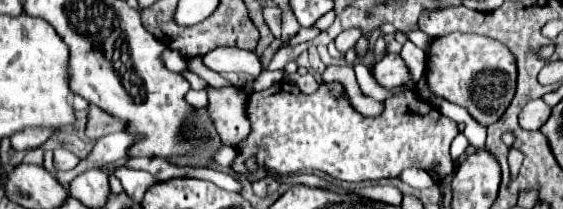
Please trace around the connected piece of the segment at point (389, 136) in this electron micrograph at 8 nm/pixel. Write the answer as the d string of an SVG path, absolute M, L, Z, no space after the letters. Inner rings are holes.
M387 54L383 56L375 66L373 66L373 78L379 86L387 90L395 88L407 88L405 92L393 94L391 98L383 100L383 112L379 116L363 116L357 112L349 100L345 100L345 88L341 82L333 84L321 84L319 90L311 96L305 96L297 86L289 82L279 82L267 90L253 92L249 96L249 106L247 106L247 116L251 120L251 134L245 142L239 146L237 160L233 164L235 172L243 172L251 182L265 178L269 170L275 170L279 174L293 174L297 170L323 170L331 174L337 180L345 182L363 182L363 180L381 180L381 178L399 178L399 174L407 168L423 168L423 170L433 170L439 178L453 174L453 160L449 156L449 146L453 138L459 134L457 122L451 118L443 116L435 106L429 102L421 100L417 94L417 88L413 86L411 72L403 58L399 54ZM249 156L257 156L259 172L255 176L247 174L245 160Z

